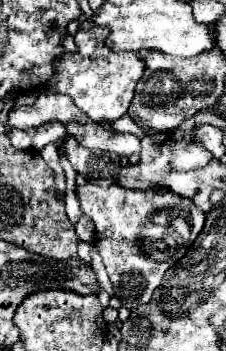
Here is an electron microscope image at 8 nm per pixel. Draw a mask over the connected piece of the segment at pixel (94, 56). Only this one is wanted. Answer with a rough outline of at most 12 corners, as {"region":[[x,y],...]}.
{"region":[[83,22],[55,62],[53,92],[95,122],[127,114],[145,72],[137,52],[105,48]]}

